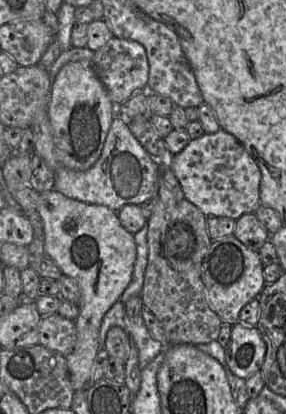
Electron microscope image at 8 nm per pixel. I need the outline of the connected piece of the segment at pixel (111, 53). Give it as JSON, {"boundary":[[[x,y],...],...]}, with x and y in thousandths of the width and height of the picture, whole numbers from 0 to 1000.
{"boundary":[[[395,89],[329,128],[322,164],[402,256],[472,225],[514,217],[521,155],[507,116],[483,101]]]}

